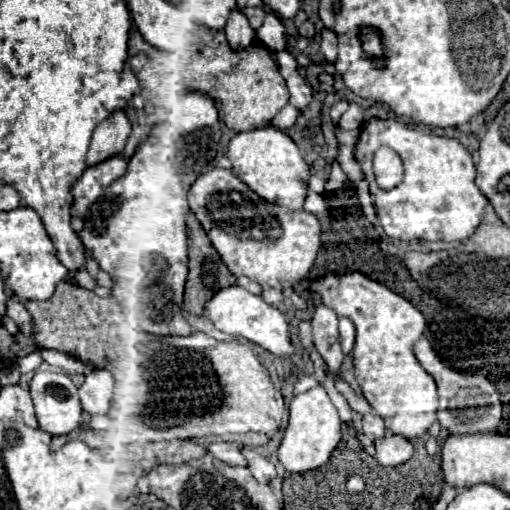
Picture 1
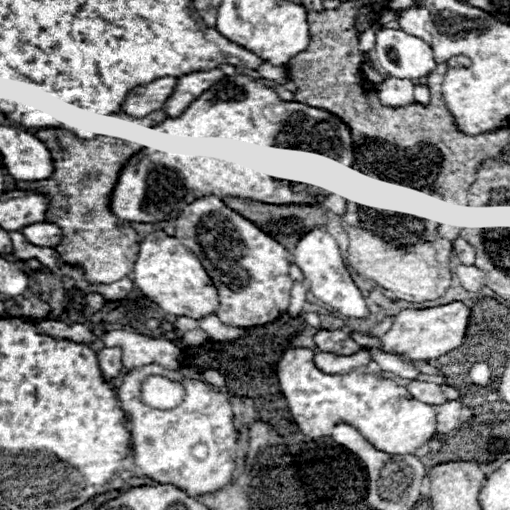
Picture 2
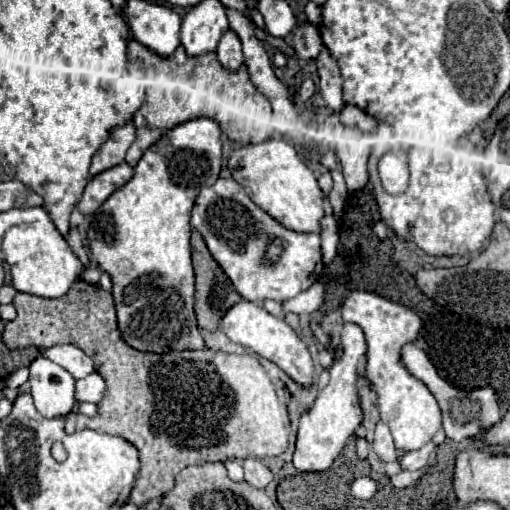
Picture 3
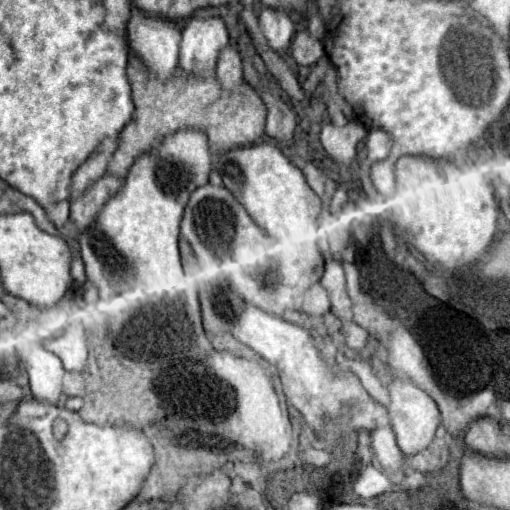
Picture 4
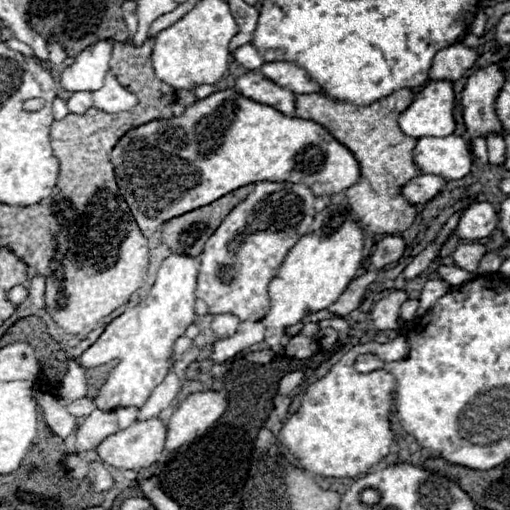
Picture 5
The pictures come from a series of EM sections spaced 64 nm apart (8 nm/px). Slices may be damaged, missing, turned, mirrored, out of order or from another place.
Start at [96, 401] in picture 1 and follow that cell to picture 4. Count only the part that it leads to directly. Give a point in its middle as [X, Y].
[74, 384]

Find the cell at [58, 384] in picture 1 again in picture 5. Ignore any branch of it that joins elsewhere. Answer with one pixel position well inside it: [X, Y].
[88, 72]

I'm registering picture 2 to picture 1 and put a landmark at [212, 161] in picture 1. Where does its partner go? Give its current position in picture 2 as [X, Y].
[167, 217]

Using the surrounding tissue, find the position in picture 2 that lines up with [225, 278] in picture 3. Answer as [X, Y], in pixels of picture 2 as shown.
[276, 235]

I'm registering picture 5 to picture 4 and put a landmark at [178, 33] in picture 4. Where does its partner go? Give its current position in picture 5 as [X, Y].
[453, 129]

